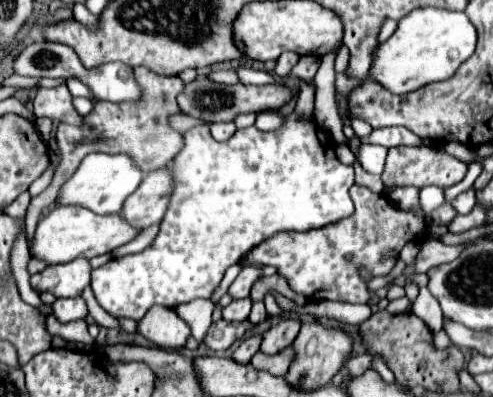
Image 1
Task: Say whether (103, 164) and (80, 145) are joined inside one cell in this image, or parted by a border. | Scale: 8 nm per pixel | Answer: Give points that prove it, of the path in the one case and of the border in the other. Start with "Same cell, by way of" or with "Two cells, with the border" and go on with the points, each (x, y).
Two cells, with the border (58, 205), (57, 200), (64, 183), (74, 176), (82, 159), (88, 153), (128, 154), (145, 174)

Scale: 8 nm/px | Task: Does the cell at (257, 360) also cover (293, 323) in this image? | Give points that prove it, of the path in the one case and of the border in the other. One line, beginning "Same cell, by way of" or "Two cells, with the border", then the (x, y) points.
Two cells, with the border (260, 350), (262, 350), (264, 353), (274, 354), (279, 353), (282, 349), (285, 349), (286, 347), (289, 347), (291, 344), (293, 344)

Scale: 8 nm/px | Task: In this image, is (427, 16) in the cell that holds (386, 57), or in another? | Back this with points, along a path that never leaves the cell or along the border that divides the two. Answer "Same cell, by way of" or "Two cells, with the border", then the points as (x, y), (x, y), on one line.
Same cell, by way of (409, 36)

